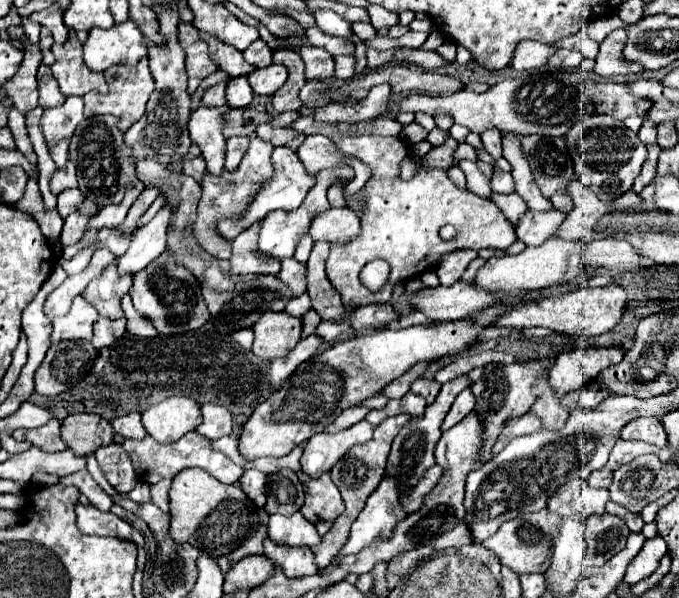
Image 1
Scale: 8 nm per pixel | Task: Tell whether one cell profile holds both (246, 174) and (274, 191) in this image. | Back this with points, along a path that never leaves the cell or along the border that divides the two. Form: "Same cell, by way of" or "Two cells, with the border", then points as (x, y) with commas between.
Two cells, with the border (239, 216), (252, 202), (253, 196), (264, 187), (264, 183), (272, 179), (274, 171), (272, 151), (274, 151), (274, 147)

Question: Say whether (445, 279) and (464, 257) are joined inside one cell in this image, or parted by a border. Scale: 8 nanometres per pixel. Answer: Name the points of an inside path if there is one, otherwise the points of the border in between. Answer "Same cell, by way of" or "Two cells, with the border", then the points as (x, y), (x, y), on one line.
Same cell, by way of (458, 271)

